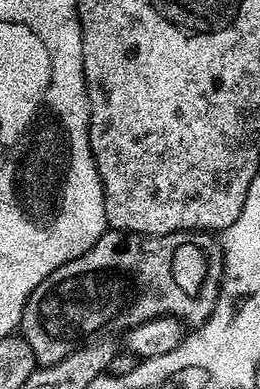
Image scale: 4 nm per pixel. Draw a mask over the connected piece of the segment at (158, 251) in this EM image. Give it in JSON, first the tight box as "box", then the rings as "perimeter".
{"box":[20,229,222,367],"perimeter":[[[107,229],[88,252],[56,268],[28,296],[20,336],[28,340],[39,367],[44,367],[97,339],[109,322],[112,329],[125,332],[153,318],[169,316],[197,328],[212,316],[221,283],[222,248],[213,233],[147,236]]]}

